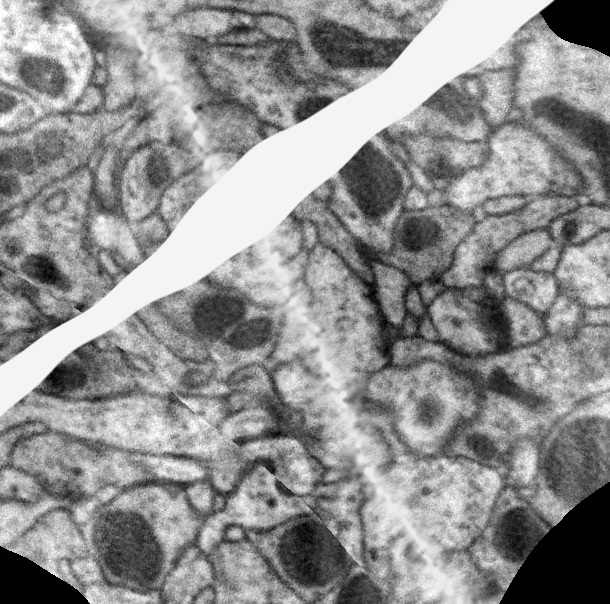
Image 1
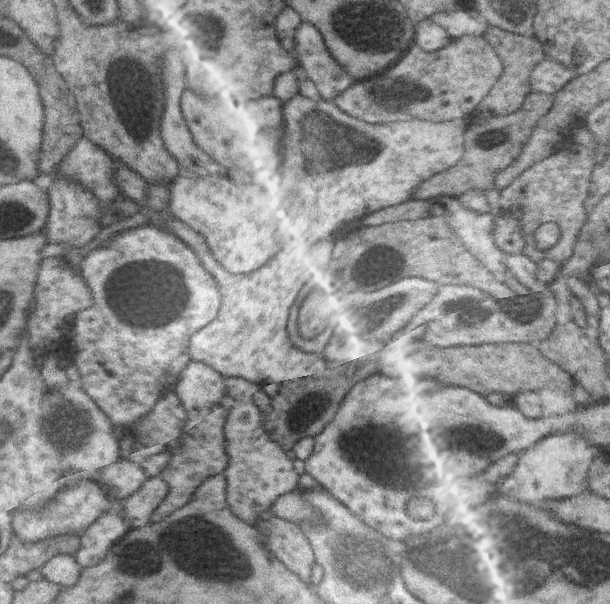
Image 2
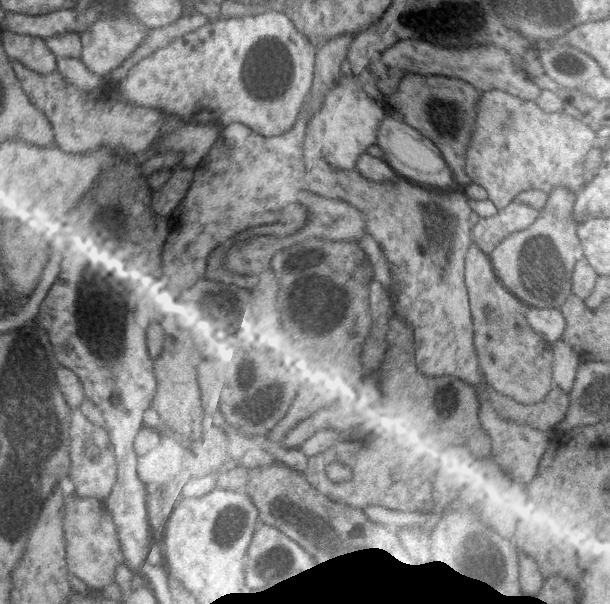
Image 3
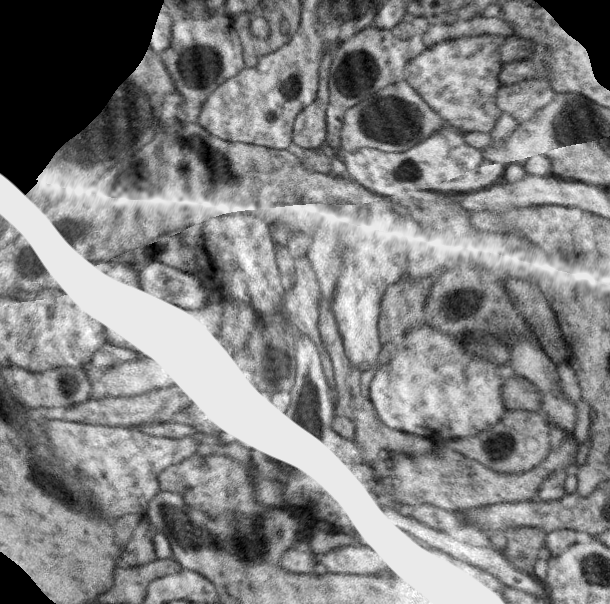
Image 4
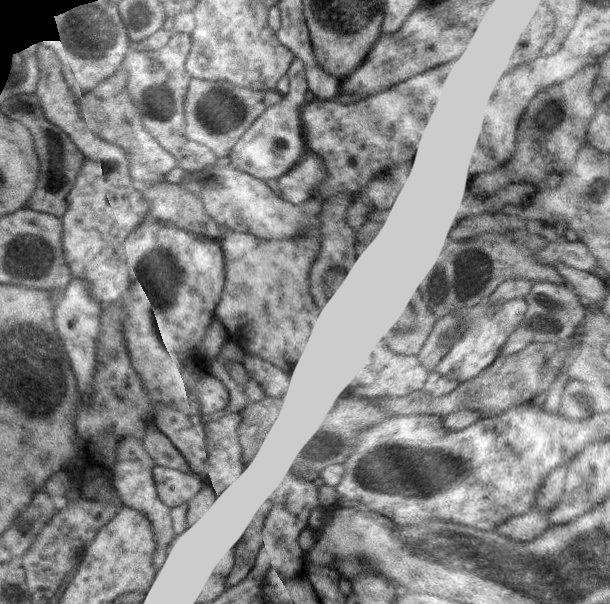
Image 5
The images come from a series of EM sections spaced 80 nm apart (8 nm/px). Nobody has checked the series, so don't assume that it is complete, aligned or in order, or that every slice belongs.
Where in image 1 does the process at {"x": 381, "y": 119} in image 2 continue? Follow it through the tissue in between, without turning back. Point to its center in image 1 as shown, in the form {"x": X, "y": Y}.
{"x": 63, "y": 465}

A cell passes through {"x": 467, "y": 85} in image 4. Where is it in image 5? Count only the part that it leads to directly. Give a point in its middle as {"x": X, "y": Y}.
{"x": 234, "y": 40}

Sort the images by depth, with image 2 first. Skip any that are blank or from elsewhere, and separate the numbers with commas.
2, 3, 5, 1, 4

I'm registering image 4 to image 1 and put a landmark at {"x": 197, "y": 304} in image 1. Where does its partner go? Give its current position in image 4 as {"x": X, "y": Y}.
{"x": 507, "y": 351}

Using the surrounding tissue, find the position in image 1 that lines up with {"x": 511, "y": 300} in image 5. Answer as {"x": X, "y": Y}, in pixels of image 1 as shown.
{"x": 168, "y": 212}

